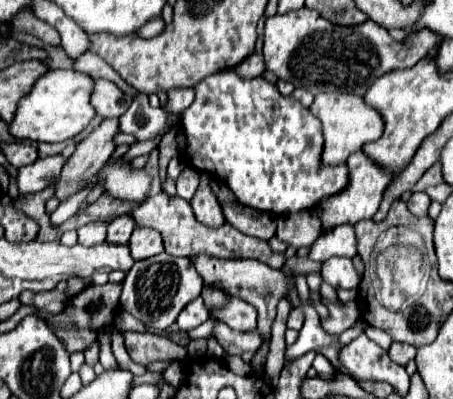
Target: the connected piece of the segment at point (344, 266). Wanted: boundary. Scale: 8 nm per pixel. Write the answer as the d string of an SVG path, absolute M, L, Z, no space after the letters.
M332 257L322 263L322 279L328 281L332 287L342 287L342 289L356 289L360 283L360 277L352 265L350 259L346 257Z

